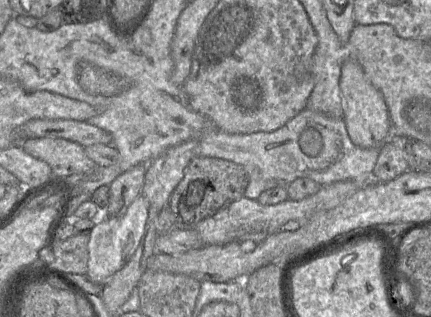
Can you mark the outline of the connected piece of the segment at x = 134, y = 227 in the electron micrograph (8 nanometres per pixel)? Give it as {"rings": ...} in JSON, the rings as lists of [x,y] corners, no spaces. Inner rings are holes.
{"rings":[[[139,195],[121,217],[99,218],[92,228],[88,242],[88,266],[86,276],[94,283],[105,283],[132,257],[139,246],[147,225],[150,204]]]}

